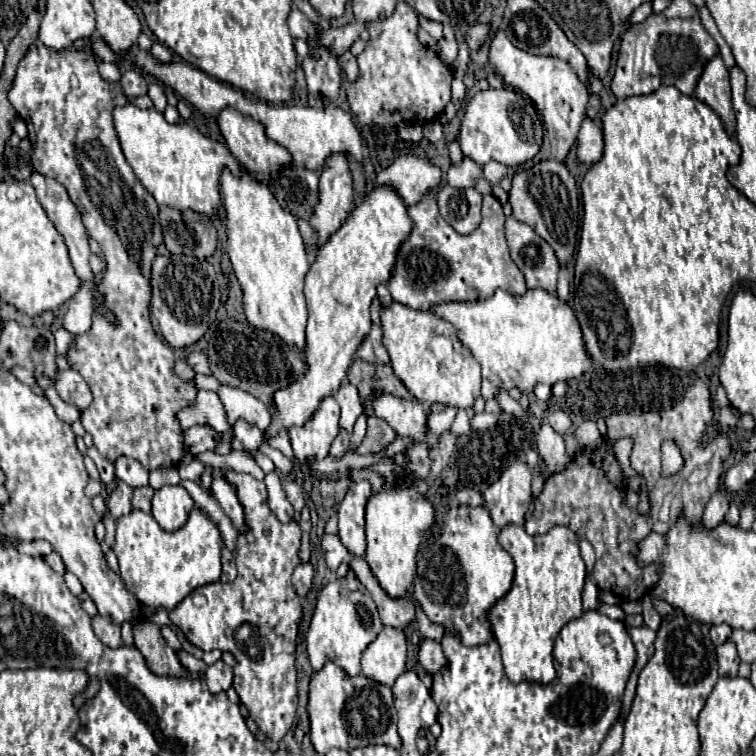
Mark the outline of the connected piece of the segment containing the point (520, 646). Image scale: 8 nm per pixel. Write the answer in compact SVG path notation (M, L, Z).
M508 524L498 534L498 542L516 564L516 576L510 592L490 610L506 676L512 684L550 684L556 678L552 656L554 640L564 624L580 618L584 612L582 588L586 566L580 556L578 538L564 526L552 528L542 536L528 536L522 526Z

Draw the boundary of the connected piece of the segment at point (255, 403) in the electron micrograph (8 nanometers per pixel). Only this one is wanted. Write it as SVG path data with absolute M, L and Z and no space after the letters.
M220 386L218 396L226 408L228 422L234 424L236 418L248 420L258 430L268 430L272 424L272 414L266 404L262 404L258 398L254 398L248 392L240 392L238 388Z

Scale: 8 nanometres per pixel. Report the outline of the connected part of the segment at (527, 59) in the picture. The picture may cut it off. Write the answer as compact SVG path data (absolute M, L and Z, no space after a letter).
M496 32L496 36L490 42L490 62L496 66L496 72L502 76L502 80L516 88L522 90L532 98L536 108L542 112L544 126L548 130L550 138L550 148L552 156L560 162L568 160L570 150L576 146L576 136L582 120L586 118L586 106L590 100L590 92L584 84L584 80L578 78L574 68L556 56L534 56L528 54L520 48L516 48L504 32Z

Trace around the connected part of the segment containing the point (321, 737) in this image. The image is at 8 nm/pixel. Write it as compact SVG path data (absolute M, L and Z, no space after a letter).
M326 664L320 672L314 672L310 680L310 738L318 754L326 754L330 748L354 750L366 744L386 744L400 750L402 738L396 730L396 710L392 706L392 692L388 686L376 684L366 676L344 676L336 664Z

